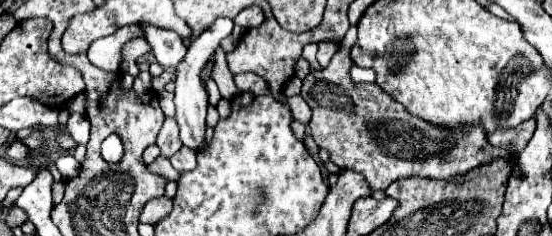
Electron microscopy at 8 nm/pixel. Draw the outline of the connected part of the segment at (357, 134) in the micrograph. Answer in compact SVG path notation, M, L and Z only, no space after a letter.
M351 26L341 42L341 48L331 58L331 64L317 72L313 70L301 88L301 96L309 104L313 116L309 128L319 148L329 152L331 162L343 170L359 172L367 178L373 190L385 190L391 182L407 176L449 178L455 176L455 164L461 170L473 170L483 162L507 158L509 152L491 146L483 128L447 130L413 118L405 108L389 98L377 84L353 84L349 78L350 50L357 38L357 27Z

